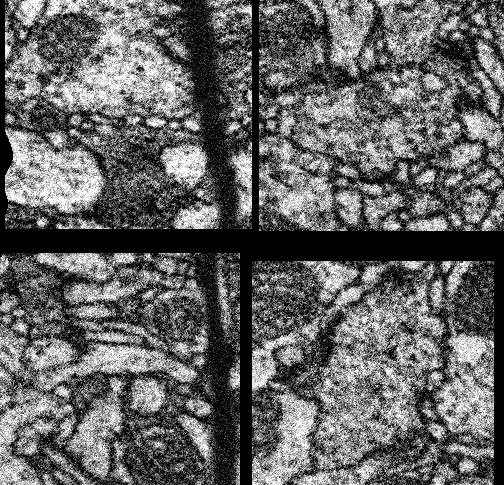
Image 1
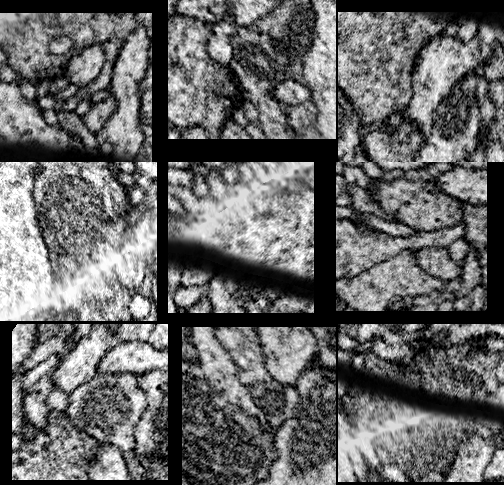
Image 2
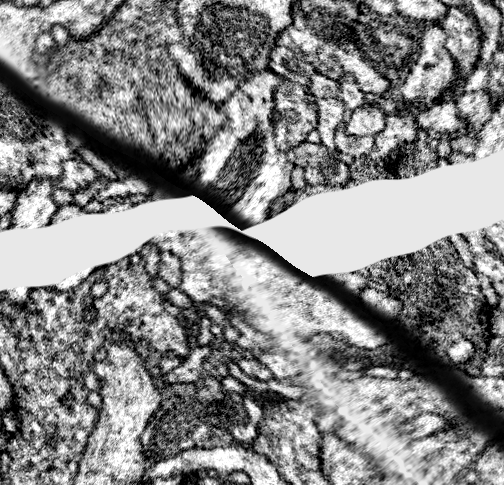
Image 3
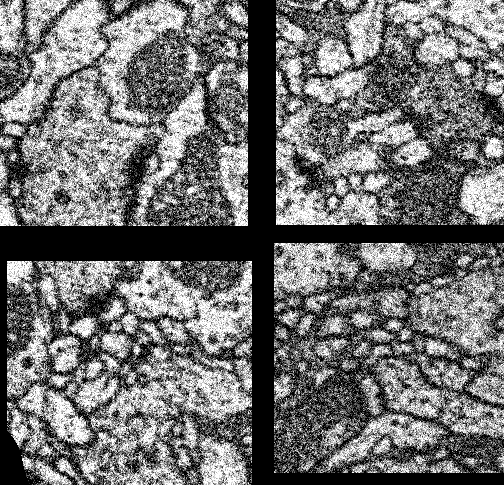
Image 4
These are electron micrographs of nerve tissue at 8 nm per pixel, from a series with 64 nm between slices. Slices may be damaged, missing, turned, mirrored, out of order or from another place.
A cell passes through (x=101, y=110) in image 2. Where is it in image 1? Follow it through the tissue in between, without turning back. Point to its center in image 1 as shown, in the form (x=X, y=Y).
(x=477, y=202)

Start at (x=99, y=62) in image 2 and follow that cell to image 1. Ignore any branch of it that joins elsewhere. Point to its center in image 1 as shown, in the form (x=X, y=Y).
(x=455, y=158)

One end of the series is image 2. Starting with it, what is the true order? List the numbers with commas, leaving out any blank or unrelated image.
2, 3, 4, 1

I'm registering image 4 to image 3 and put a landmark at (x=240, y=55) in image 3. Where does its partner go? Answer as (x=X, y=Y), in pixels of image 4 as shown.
(x=170, y=73)

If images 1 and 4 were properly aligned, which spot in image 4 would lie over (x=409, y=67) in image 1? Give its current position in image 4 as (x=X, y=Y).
(x=160, y=473)

